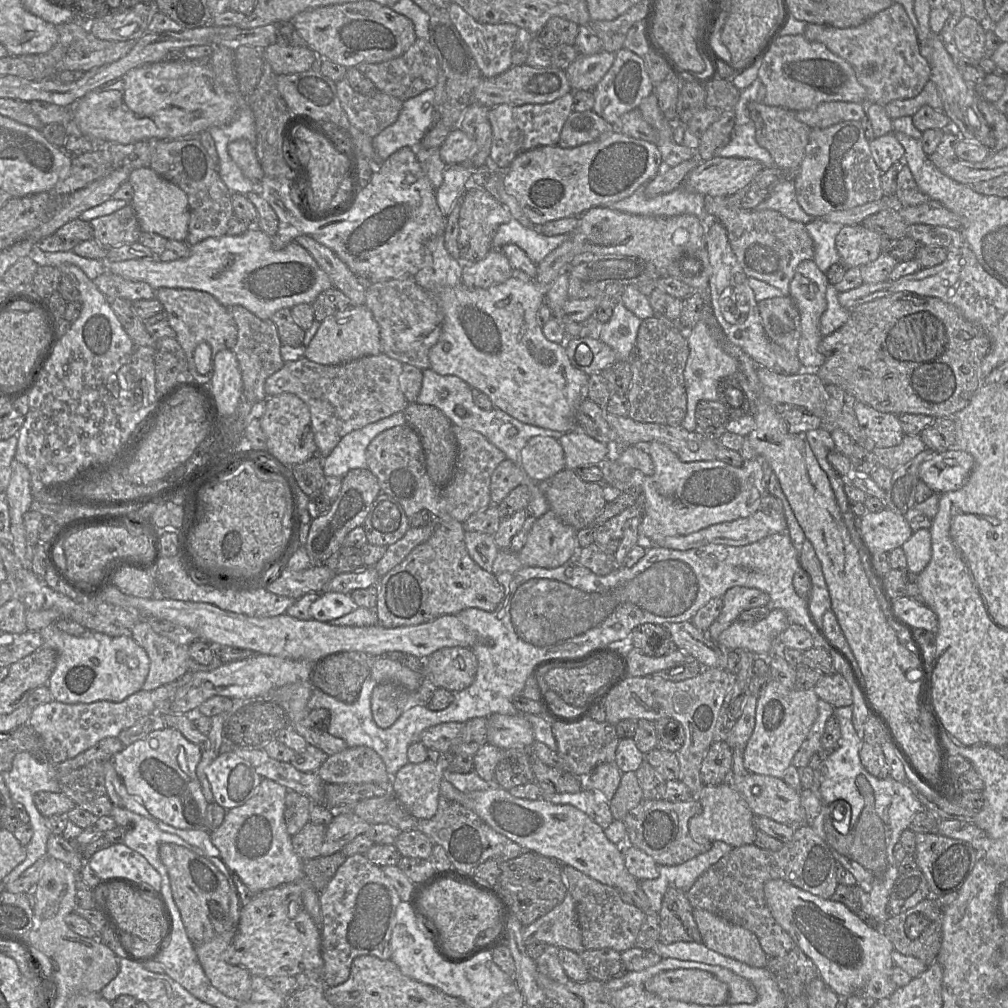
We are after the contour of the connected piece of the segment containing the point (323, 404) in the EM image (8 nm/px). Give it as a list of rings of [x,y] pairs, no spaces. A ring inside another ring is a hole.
[[[382,353],[363,356],[340,365],[318,364],[304,356],[296,361],[286,361],[280,370],[266,379],[264,390],[267,397],[285,392],[293,393],[308,405],[318,455],[326,457],[341,438],[351,431],[405,410],[409,403],[401,389],[402,368],[403,364],[401,362]]]

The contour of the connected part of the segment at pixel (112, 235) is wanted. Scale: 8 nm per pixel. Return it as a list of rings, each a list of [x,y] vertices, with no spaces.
[[[129,204],[89,223],[93,228],[93,238],[107,248],[138,242],[141,234],[136,213]]]

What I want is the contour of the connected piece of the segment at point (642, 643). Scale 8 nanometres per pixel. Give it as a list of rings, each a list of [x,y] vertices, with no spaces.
[[[651,623],[634,628],[630,633],[629,643],[641,653],[652,657],[663,656],[677,649],[667,629],[663,625]]]

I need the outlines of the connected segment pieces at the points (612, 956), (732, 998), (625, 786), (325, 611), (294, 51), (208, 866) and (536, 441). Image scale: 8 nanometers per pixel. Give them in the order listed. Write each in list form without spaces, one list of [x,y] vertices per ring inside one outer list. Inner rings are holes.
[[[609,949],[584,950],[580,953],[590,979],[603,983],[622,977],[627,971],[621,959],[621,953]]]
[[[705,964],[705,971],[713,974],[728,986],[728,999],[726,1004],[753,1004],[758,999],[758,992],[754,985],[747,979],[735,974],[731,970]]]
[[[635,772],[622,773],[620,785],[609,801],[615,820],[621,820],[643,800],[642,789]]]
[[[322,592],[310,606],[310,613],[312,618],[317,621],[329,622],[352,612],[357,607],[358,605],[350,594]]]
[[[276,42],[261,51],[263,60],[270,64],[276,75],[307,71],[318,58],[318,55],[306,45],[287,46]]]
[[[175,844],[160,845],[159,857],[167,869],[173,899],[194,948],[227,930],[235,933],[229,912],[230,889],[225,876],[206,858]]]
[[[549,436],[530,438],[521,450],[521,466],[536,482],[548,479],[566,468],[559,441]]]

